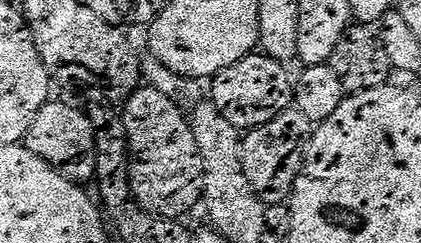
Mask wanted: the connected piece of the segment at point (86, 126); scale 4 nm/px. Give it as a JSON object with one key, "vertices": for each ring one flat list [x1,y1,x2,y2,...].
{"vertices":[[51,99,37,111,25,138,29,151,43,159,67,180,78,183,95,181,97,167,97,143,95,128,90,116,75,105,66,105,63,101]]}

